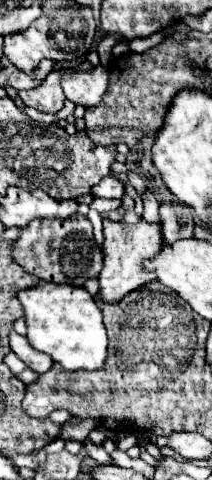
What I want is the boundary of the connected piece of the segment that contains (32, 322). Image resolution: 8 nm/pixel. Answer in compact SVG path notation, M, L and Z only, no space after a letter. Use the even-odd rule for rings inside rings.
M42 281L36 287L20 291L16 297L24 309L24 321L28 327L26 339L36 351L50 355L68 371L96 371L104 367L108 337L102 323L102 311L84 287Z

